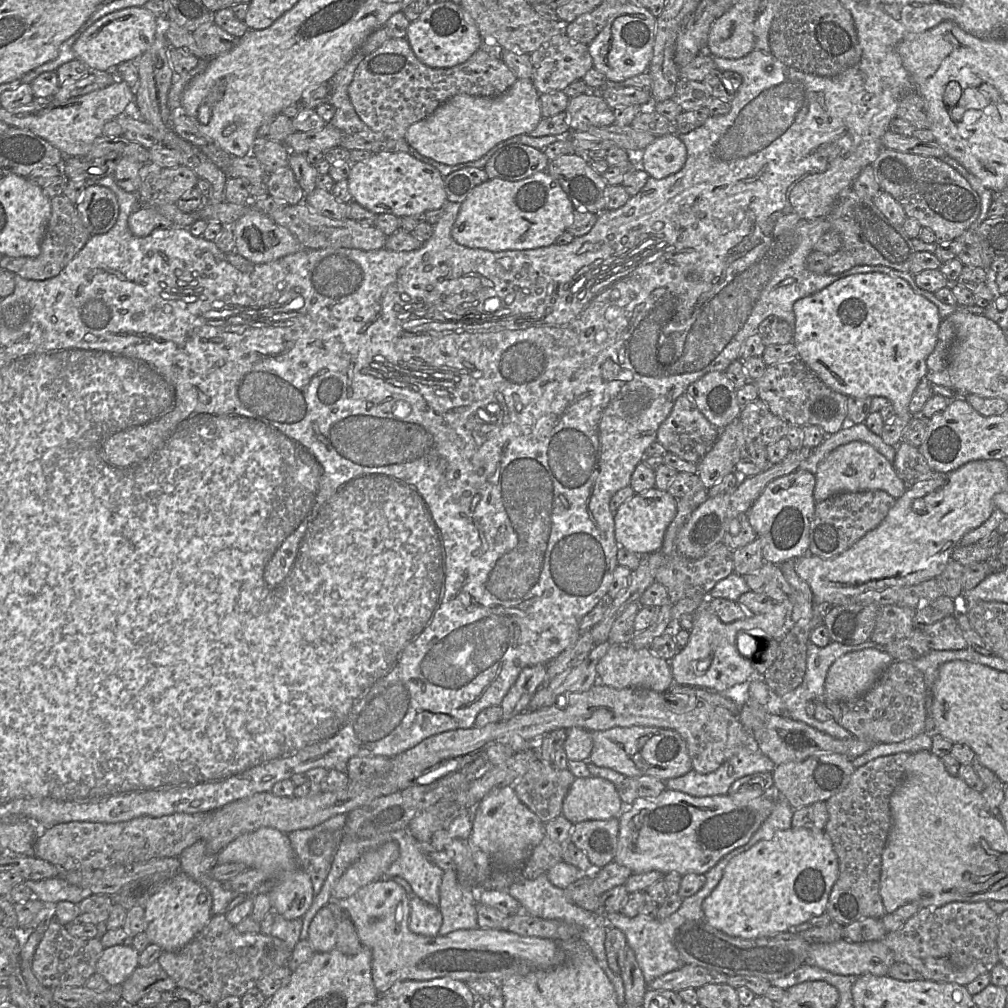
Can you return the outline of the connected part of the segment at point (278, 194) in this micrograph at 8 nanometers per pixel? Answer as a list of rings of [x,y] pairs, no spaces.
[[[289,166],[269,174],[266,183],[269,195],[277,201],[287,205],[297,205],[305,201],[306,193]]]

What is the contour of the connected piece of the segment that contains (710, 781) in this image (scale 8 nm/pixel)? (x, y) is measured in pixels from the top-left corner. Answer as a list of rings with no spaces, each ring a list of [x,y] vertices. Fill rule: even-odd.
[[[753,745],[743,746],[717,770],[701,774],[691,770],[683,776],[665,781],[666,789],[680,791],[695,797],[727,795],[731,785],[739,778],[772,773],[776,764]]]

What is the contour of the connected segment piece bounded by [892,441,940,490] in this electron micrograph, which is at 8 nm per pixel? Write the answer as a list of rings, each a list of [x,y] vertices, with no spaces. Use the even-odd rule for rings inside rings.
[[[904,441],[896,446],[892,464],[907,490],[919,482],[933,479],[940,474],[931,469],[918,447]]]

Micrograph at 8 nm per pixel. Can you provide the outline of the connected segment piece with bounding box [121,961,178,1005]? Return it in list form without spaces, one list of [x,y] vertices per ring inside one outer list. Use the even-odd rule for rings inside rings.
[[[155,961],[149,966],[138,966],[121,985],[121,1002],[129,1005],[136,1004],[138,1000],[152,990],[168,992],[176,987],[178,987],[176,982]]]

